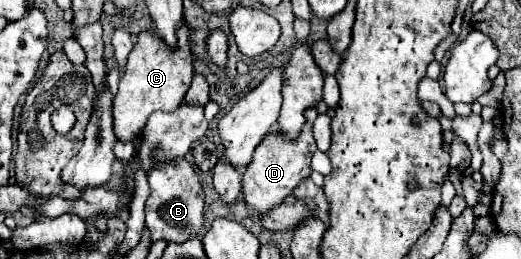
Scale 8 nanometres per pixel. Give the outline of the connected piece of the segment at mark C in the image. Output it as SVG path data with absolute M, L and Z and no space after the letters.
M183 21L177 27L175 47L165 45L153 29L143 31L137 37L133 51L129 53L125 73L119 81L119 93L113 99L113 129L117 139L133 141L153 111L175 111L175 107L183 103L183 97L193 79L193 53L189 35L191 27Z

